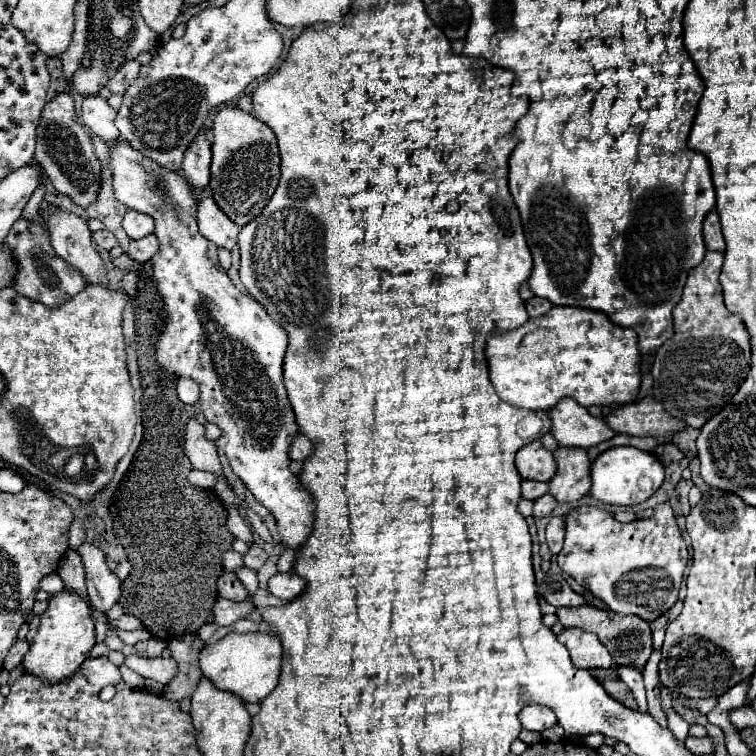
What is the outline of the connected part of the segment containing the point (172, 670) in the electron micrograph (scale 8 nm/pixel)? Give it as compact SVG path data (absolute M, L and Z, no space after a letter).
M128 656L124 660L128 668L138 672L144 678L152 678L156 682L170 682L174 674L178 674L178 662L172 658L142 658L142 656Z

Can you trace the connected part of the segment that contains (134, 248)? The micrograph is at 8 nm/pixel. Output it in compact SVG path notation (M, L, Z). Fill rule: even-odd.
M150 234L150 236L144 236L140 240L130 240L126 252L128 252L128 256L132 260L142 264L142 262L150 260L158 252L158 238L154 234Z

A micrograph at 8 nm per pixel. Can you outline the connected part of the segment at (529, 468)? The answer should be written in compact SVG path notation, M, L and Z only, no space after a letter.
M534 440L522 446L516 454L516 468L522 478L550 482L556 472L556 460L552 452L548 452L540 440Z

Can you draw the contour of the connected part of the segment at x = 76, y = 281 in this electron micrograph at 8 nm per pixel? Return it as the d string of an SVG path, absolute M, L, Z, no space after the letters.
M38 210L38 216L34 220L18 218L14 222L6 238L6 248L14 254L14 264L18 268L12 288L22 296L28 296L30 300L42 302L46 306L56 306L70 300L70 296L74 296L86 286L80 272L70 268L70 264L66 264L60 256L56 256L50 244L50 230L42 217L42 210Z

